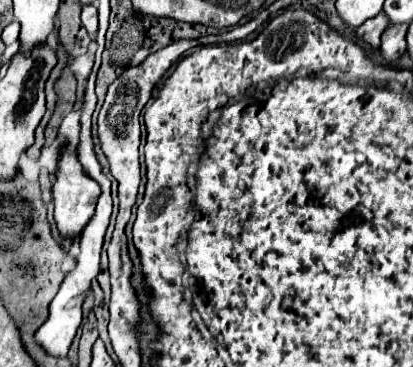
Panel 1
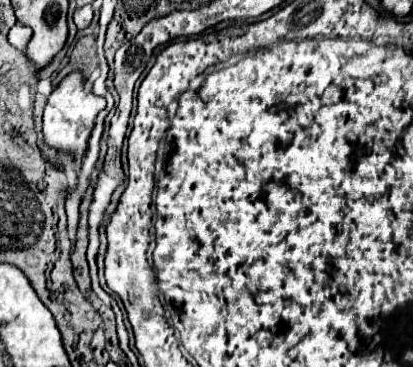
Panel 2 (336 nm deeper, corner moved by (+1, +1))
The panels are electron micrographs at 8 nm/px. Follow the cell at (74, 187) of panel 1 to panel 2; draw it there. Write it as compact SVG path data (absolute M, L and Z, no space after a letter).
M79 69L71 71L49 95L49 101L45 105L43 113L43 135L45 141L61 151L69 153L85 153L87 151L87 141L93 129L95 115L105 107L105 99L95 95L93 91L87 91L87 83L81 75Z

